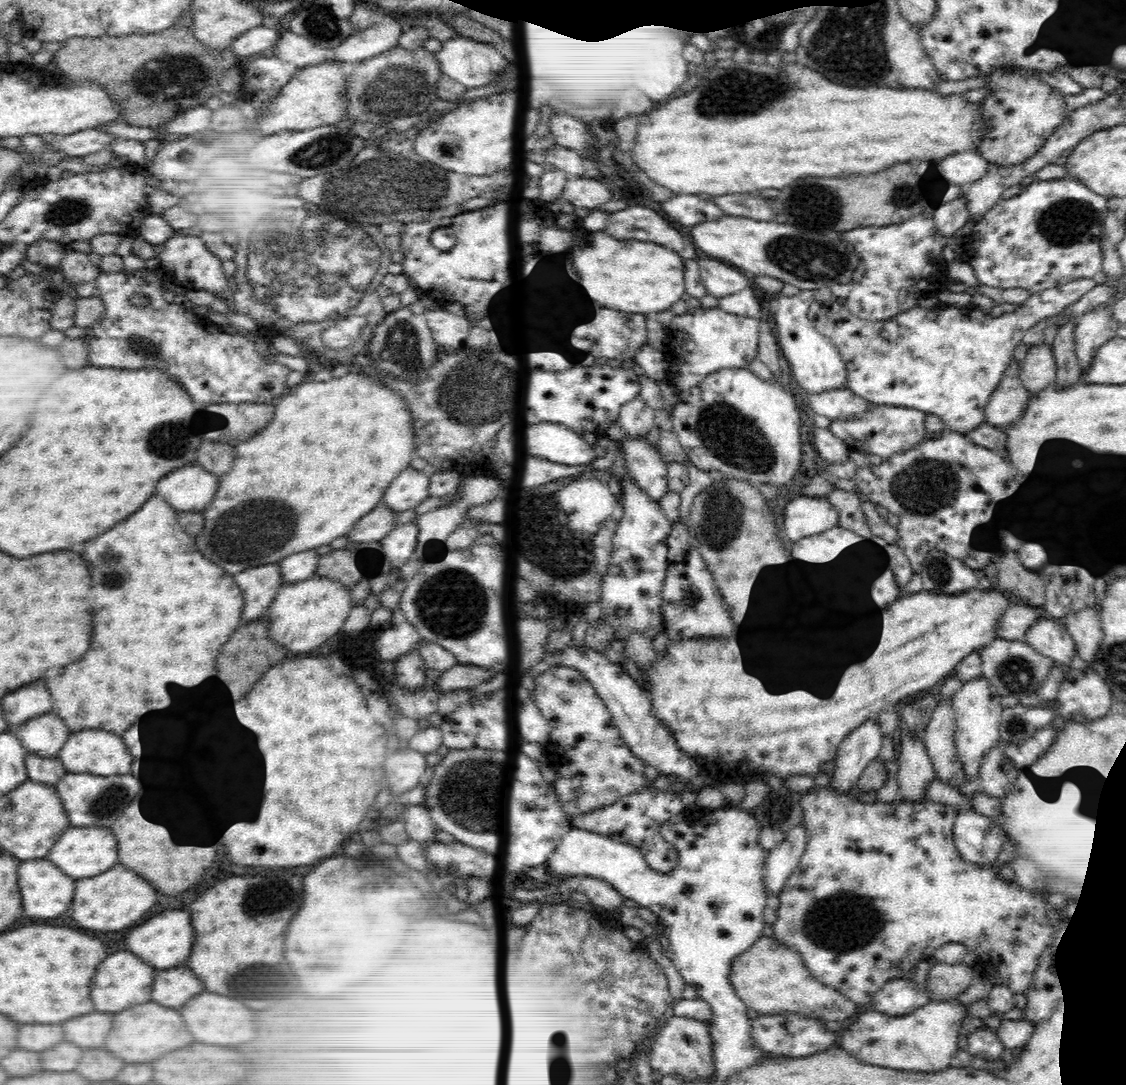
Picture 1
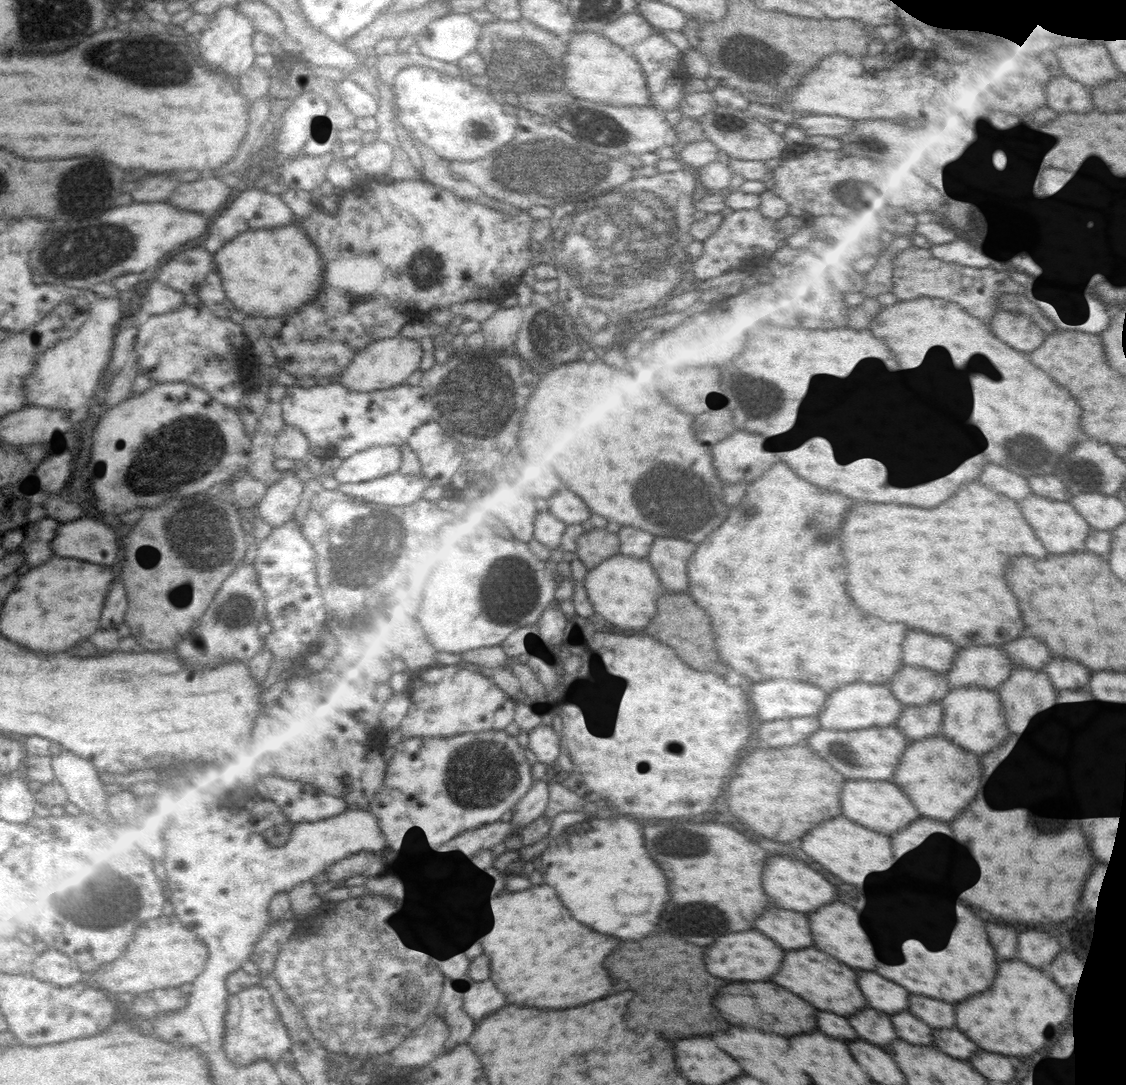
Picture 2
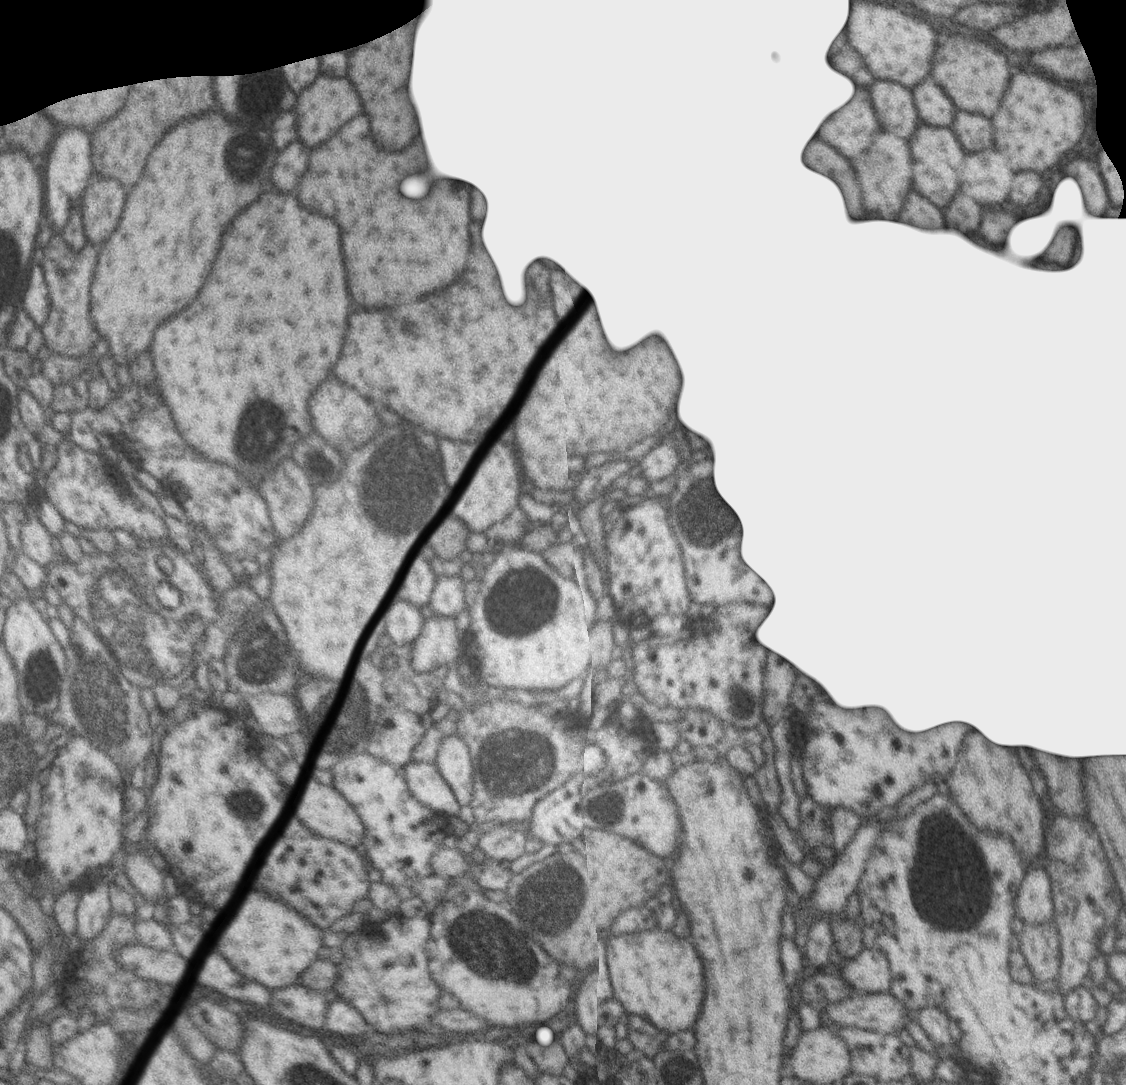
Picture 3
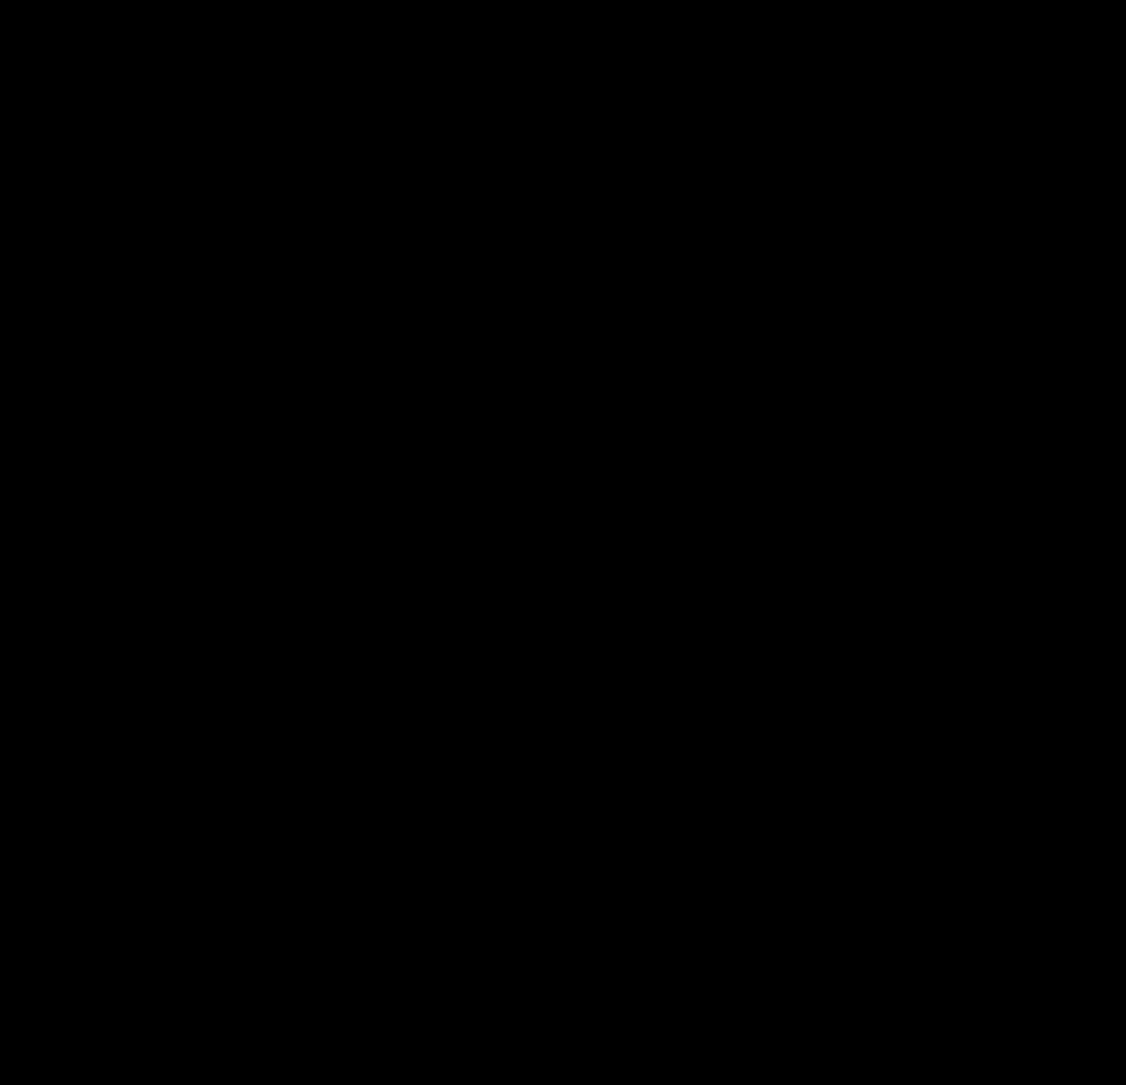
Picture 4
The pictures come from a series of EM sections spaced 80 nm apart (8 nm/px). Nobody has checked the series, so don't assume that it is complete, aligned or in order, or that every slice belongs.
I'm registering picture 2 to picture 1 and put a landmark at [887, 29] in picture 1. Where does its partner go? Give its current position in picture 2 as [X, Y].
[14, 2]

